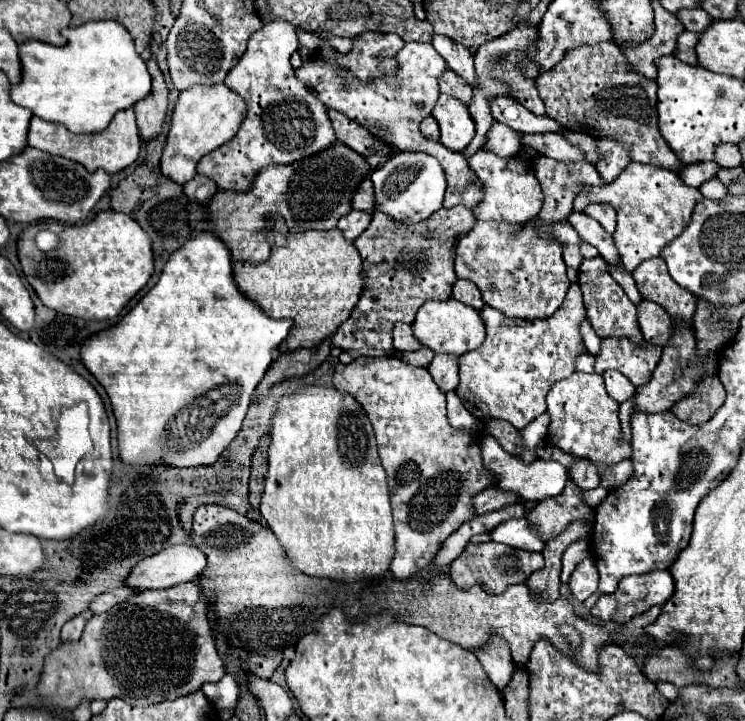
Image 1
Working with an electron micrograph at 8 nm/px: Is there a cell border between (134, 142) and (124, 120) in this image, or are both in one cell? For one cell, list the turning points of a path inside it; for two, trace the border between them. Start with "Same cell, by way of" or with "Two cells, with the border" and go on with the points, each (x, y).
Same cell, by way of (126, 132)

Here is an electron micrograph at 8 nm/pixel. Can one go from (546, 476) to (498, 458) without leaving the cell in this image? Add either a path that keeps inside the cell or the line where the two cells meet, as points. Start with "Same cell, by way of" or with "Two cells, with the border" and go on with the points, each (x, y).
Same cell, by way of (521, 475)

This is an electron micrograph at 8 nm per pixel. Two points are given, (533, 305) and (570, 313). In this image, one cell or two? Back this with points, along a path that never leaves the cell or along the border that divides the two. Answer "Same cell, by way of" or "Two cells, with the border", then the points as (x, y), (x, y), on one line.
Two cells, with the border (485, 305), (501, 311), (508, 317), (545, 319), (556, 314), (556, 311), (563, 307), (571, 284)

